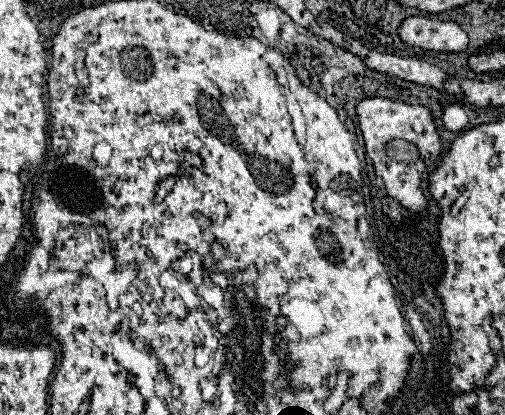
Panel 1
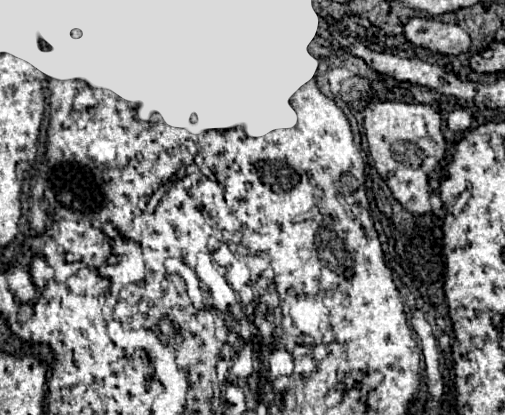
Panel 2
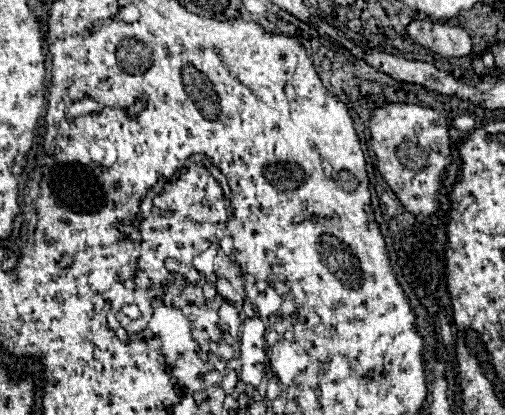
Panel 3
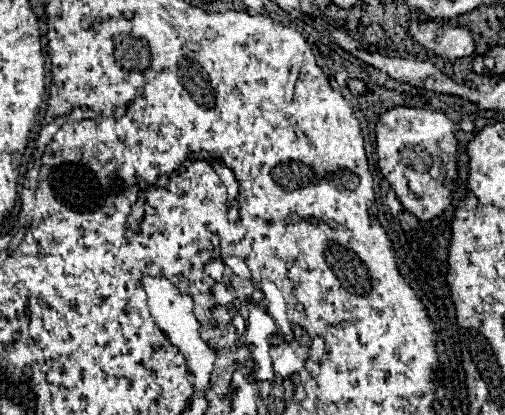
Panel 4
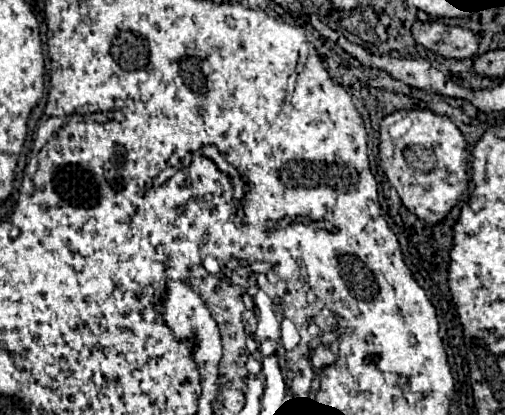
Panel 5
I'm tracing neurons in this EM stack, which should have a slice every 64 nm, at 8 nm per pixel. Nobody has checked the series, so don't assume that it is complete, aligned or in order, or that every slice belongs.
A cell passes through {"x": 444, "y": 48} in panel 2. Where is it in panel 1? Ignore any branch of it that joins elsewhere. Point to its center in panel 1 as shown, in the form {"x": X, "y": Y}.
{"x": 435, "y": 35}

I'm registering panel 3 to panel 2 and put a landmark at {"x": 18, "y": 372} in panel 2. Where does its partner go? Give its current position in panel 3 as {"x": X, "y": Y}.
{"x": 18, "y": 372}

